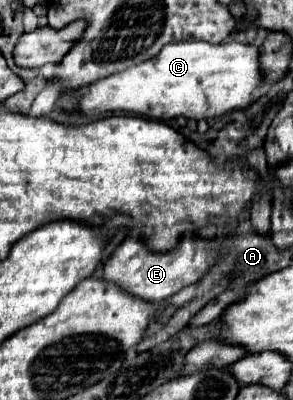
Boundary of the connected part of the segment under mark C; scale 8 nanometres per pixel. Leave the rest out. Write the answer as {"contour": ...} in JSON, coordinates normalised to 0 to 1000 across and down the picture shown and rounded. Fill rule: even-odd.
{"contour":[[[580,108],[532,143],[485,163],[389,183],[300,218],[273,248],[287,288],[423,283],[573,303],[594,293],[717,298],[799,273],[846,273],[860,238],[908,213],[887,173],[887,128],[833,108]]]}

